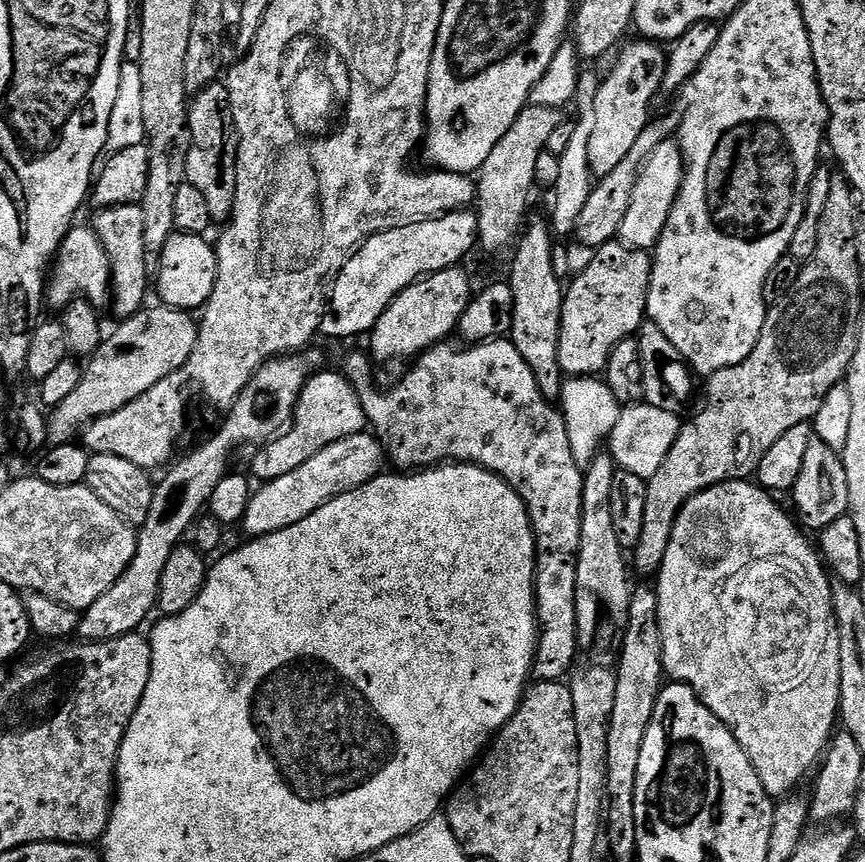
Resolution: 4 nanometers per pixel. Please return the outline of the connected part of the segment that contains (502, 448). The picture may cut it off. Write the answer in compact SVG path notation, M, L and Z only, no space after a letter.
M490 339L483 344L461 347L461 352L456 348L451 348L450 345L451 343L448 342L436 344L428 351L421 352L411 367L409 367L413 368L405 374L404 380L398 381L389 392L383 392L382 389L376 388L376 376L372 373L374 364L365 353L365 357L360 352L350 353L344 360L342 375L354 386L354 390L362 402L362 410L366 414L371 431L376 439L384 445L384 455L387 463L391 467L392 464L396 467L393 469L423 470L435 468L441 462L479 464L480 467L485 468L488 472L501 476L522 498L532 523L532 532L536 536L536 623L538 625L538 635L536 637L534 676L537 681L563 681L573 671L572 663L576 660L576 652L578 653L578 641L576 639L576 563L578 562L578 546L582 538L582 482L584 481L584 469L578 466L578 462L574 462L574 450L570 450L570 434L564 421L563 411L553 401L547 400L542 394L542 390L538 390L538 378L534 378L530 366L526 366L526 358L522 358L522 354L518 354L518 350L512 344L511 339Z

